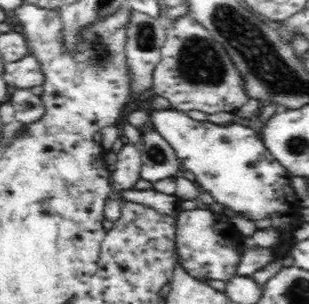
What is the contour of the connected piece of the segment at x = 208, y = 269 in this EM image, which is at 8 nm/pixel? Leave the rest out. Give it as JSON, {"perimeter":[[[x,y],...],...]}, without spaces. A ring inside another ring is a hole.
{"perimeter":[[[178,209],[176,217],[176,241],[174,254],[183,271],[193,279],[206,281],[223,281],[227,283],[237,275],[241,257],[244,254],[244,239],[231,222],[221,215],[213,214],[207,209]]]}

